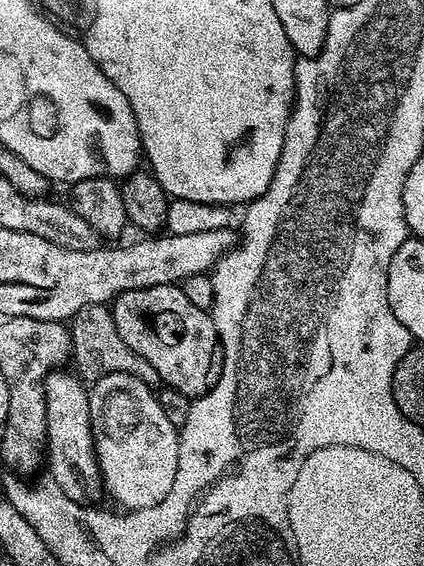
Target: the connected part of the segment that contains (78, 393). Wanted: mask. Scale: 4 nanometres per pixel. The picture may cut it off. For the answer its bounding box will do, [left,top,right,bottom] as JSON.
[44,368,102,503]

